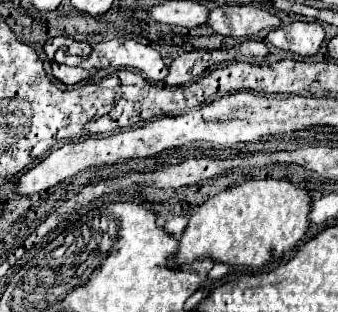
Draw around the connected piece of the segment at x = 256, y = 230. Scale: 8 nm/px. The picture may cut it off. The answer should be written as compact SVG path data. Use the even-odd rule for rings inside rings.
M252 179L226 189L202 203L190 217L178 241L174 267L196 259L212 259L226 265L246 265L258 269L294 249L294 245L304 237L308 229L310 203L308 191L278 179Z

